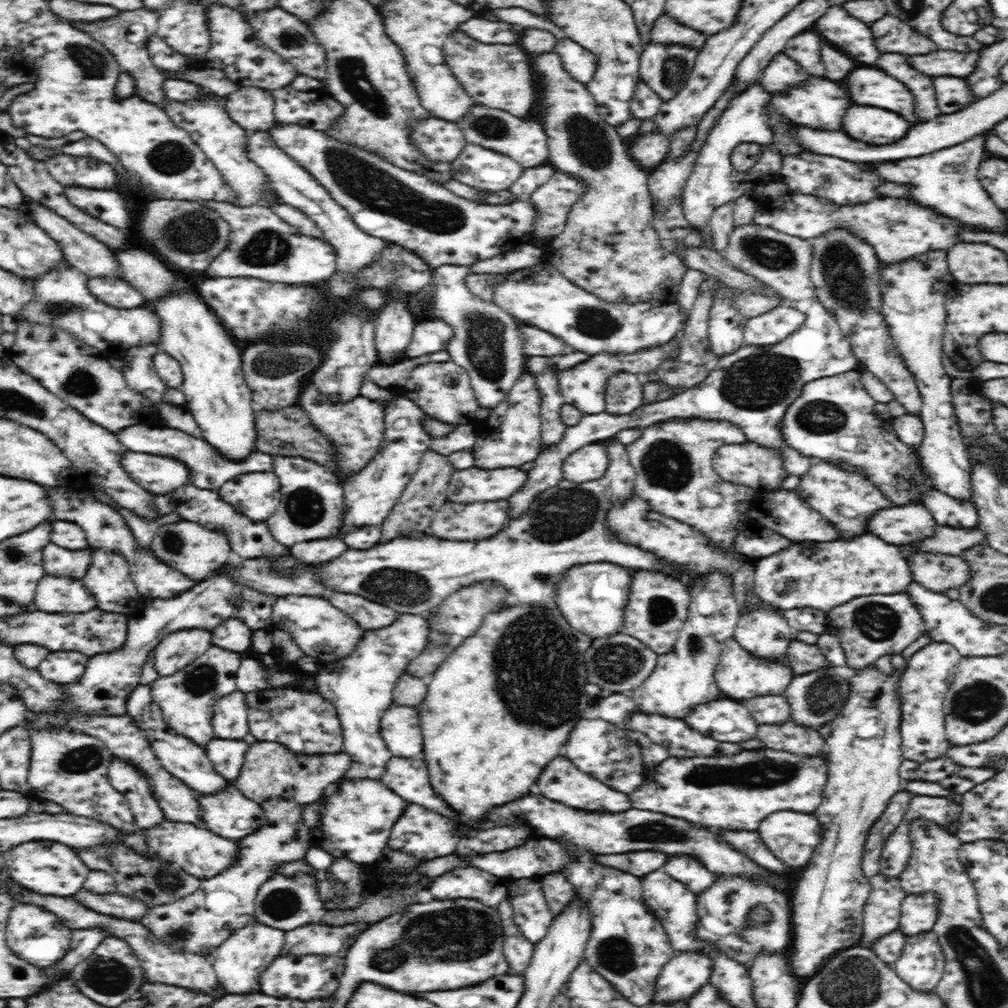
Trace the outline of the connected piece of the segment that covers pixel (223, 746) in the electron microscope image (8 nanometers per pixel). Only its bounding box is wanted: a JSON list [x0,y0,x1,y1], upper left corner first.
[204,737,250,780]

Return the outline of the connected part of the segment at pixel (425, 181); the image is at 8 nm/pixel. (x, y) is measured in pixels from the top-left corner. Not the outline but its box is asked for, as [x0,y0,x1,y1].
[269,122,538,268]

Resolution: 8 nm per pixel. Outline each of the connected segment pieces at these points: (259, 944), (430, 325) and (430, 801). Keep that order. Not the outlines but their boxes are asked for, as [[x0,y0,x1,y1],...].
[[211,918,287,994],[404,320,453,358],[380,756,456,818]]

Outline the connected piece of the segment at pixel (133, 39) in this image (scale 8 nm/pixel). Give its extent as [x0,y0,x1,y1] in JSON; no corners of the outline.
[72,8,167,106]

